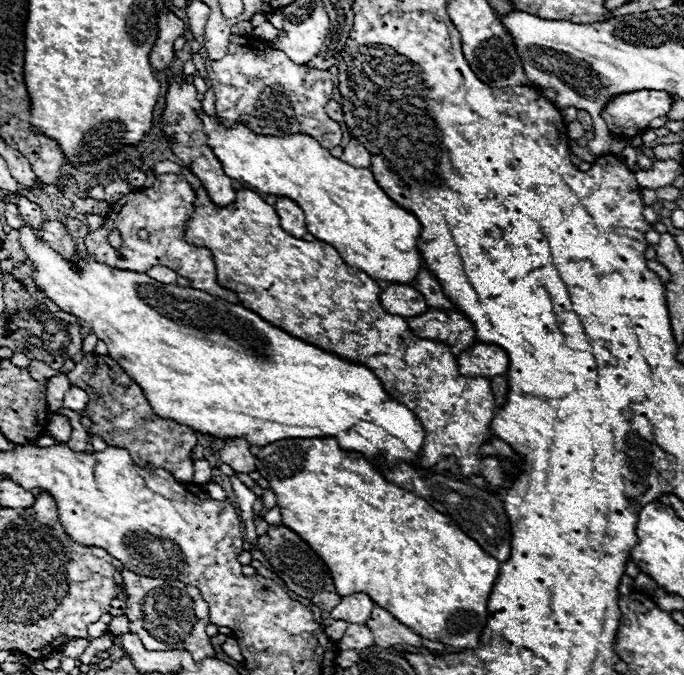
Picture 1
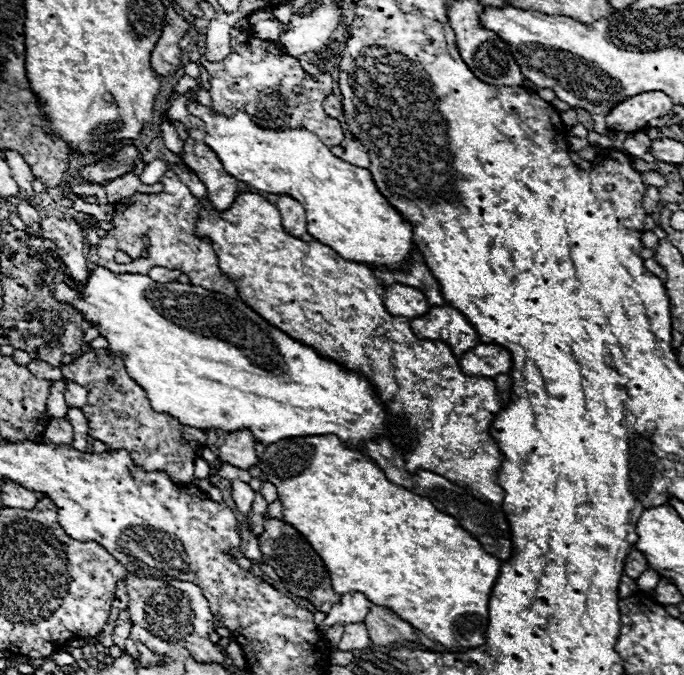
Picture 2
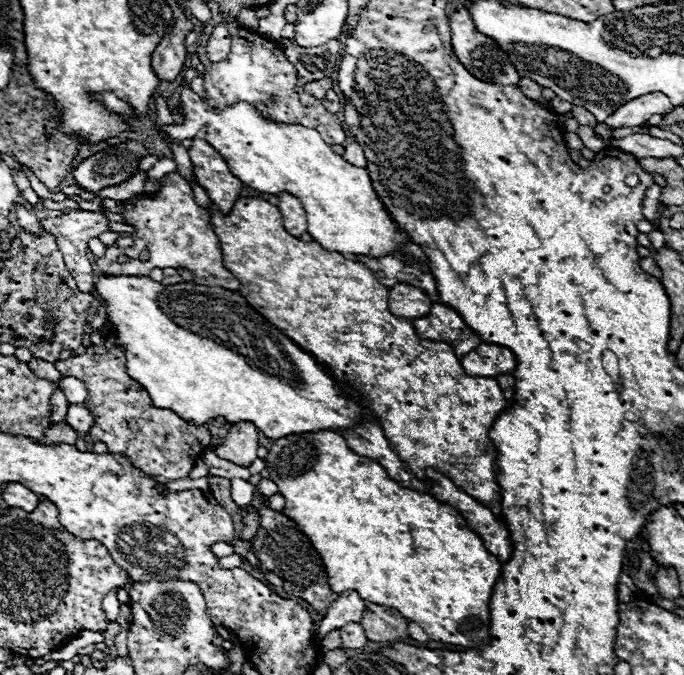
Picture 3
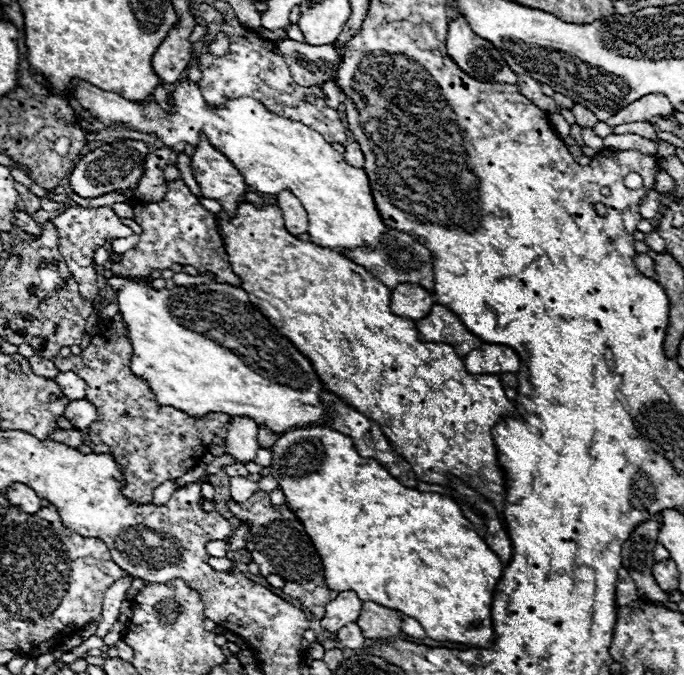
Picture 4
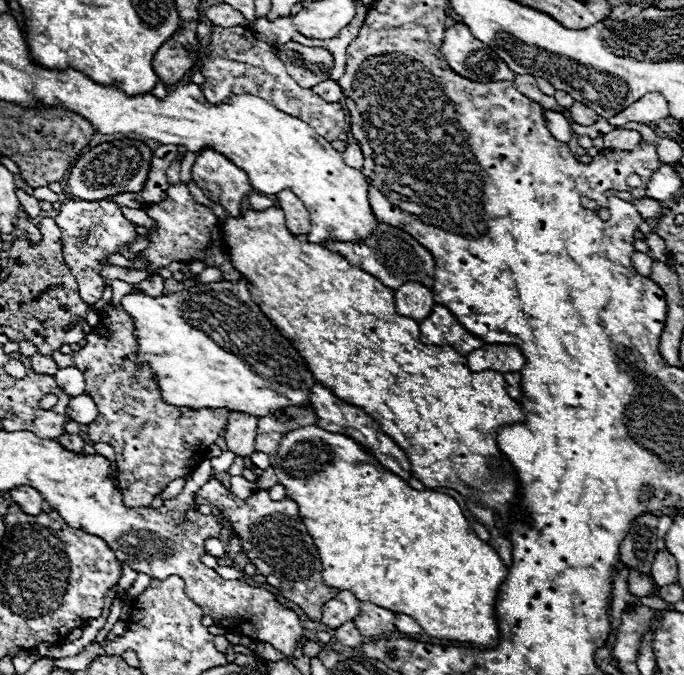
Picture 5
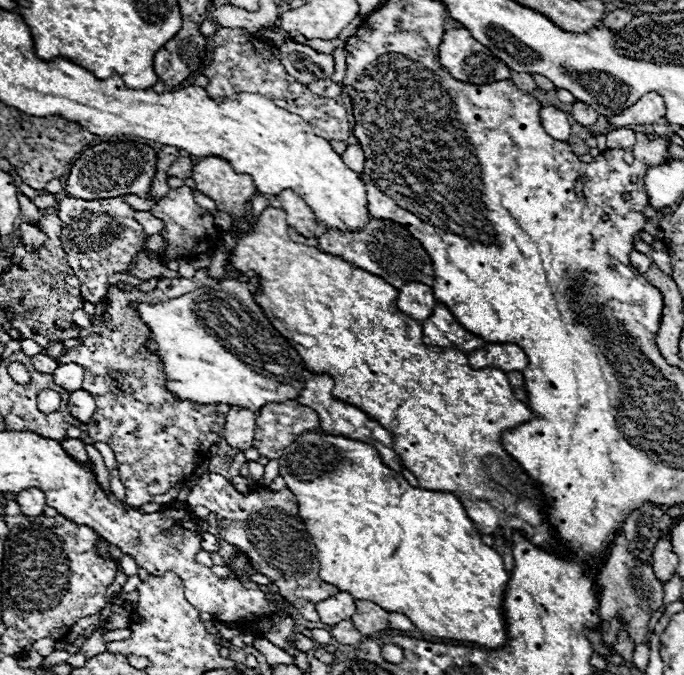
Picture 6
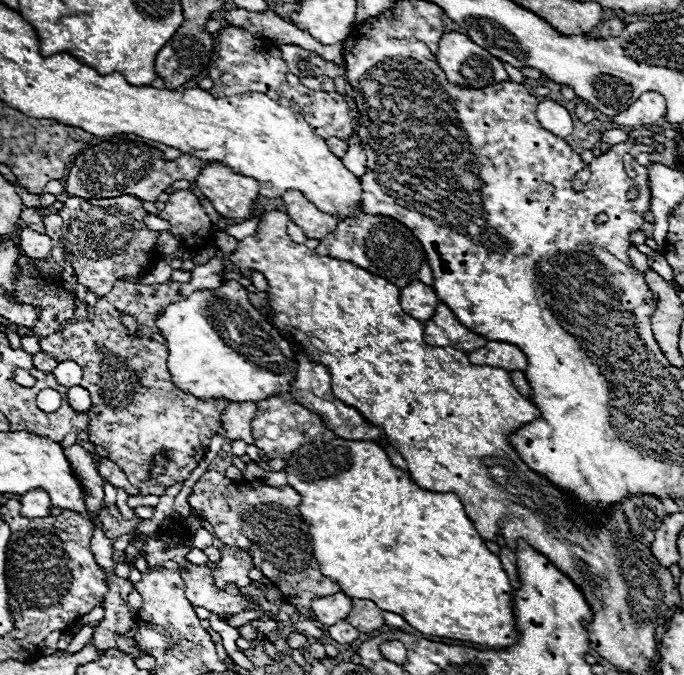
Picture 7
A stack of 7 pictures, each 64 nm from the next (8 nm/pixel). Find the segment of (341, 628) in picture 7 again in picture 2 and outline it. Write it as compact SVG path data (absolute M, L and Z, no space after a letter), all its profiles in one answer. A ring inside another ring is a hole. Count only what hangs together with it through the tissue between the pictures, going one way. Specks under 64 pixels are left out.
M346 624L344 636L336 648L338 650L360 650L360 648L366 648L370 644L372 644L372 640L370 640L364 624Z

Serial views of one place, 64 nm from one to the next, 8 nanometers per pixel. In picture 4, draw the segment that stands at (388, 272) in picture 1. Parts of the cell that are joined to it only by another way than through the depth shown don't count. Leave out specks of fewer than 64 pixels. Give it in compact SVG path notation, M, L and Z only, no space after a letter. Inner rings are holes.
M184 80L174 90L170 114L166 114L156 102L136 104L116 92L106 92L84 82L76 82L74 96L76 102L104 126L126 126L140 132L154 132L170 148L178 142L196 146L204 134L210 144L218 152L226 154L234 168L242 172L248 186L262 194L290 190L298 196L308 212L310 240L322 248L376 248L376 244L380 244L380 236L386 232L386 224L378 214L366 172L346 164L342 154L336 152L316 130L302 122L280 118L252 98L236 98L228 102L228 108L210 108L192 80Z

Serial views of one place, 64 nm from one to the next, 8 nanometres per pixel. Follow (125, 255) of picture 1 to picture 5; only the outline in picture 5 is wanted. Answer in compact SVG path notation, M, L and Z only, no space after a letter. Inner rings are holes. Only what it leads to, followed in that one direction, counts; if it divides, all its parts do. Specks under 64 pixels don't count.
M178 182L168 188L166 198L160 204L146 204L142 210L156 222L156 230L148 232L150 246L142 250L144 260L130 260L130 268L134 270L150 270L168 268L170 262L204 262L206 266L218 266L222 272L222 280L238 282L242 274L230 264L230 256L222 242L222 230L218 228L218 220L208 206L198 204L184 182Z

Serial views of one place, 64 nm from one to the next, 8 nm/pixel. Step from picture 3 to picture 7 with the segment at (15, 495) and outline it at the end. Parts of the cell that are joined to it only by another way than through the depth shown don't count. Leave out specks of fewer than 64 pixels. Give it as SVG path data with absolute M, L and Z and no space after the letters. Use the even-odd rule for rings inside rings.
M40 488L22 494L20 504L22 504L22 514L26 518L44 518L44 516L48 516L48 510L52 506L48 492L44 492Z

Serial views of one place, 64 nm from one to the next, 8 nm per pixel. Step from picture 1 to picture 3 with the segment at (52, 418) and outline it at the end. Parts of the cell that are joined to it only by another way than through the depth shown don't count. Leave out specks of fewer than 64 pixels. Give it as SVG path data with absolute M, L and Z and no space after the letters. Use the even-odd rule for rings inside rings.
M54 422L48 432L44 434L46 442L64 442L64 444L76 444L76 432L66 422Z

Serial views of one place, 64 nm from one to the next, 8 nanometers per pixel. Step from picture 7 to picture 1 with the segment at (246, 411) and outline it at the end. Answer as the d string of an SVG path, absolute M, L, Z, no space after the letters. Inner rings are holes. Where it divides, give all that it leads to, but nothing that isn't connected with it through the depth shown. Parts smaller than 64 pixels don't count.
M232 438L222 450L220 450L220 460L228 464L234 472L238 474L250 474L254 472L254 456L250 452L250 444L244 438Z

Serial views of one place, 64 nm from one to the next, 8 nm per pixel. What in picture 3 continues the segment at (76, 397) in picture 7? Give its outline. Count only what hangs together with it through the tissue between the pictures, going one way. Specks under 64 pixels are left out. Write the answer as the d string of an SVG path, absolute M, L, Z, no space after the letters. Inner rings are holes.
M70 404L68 406L68 412L66 412L66 422L76 430L78 434L78 440L76 443L76 448L82 452L88 451L88 446L86 442L86 434L92 426L92 414L86 410L84 404Z

